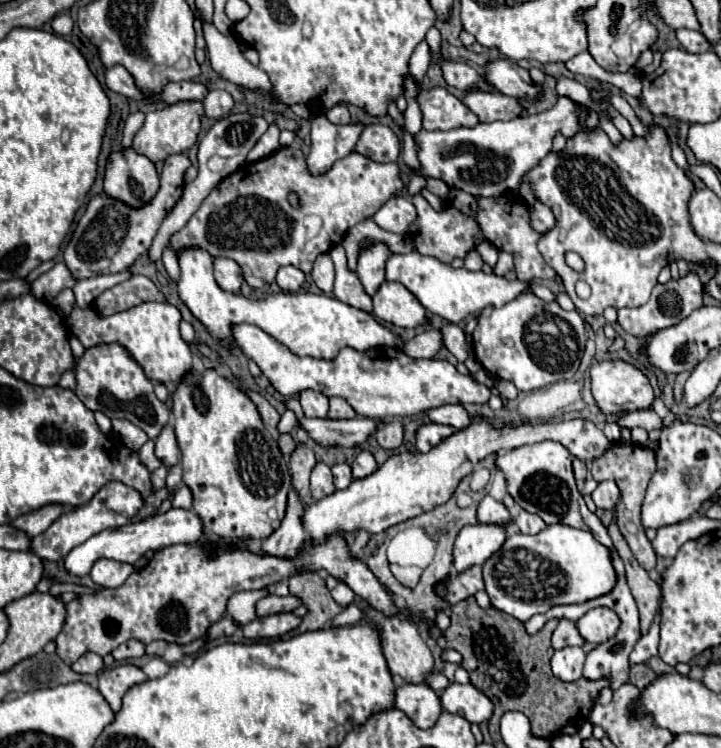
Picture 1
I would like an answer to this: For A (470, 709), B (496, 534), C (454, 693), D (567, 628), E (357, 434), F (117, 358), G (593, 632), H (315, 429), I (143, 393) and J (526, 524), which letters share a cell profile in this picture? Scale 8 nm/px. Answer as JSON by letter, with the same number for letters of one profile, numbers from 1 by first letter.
{"A":1,"B":2,"C":1,"D":3,"E":4,"F":5,"G":6,"H":4,"I":5,"J":7}

